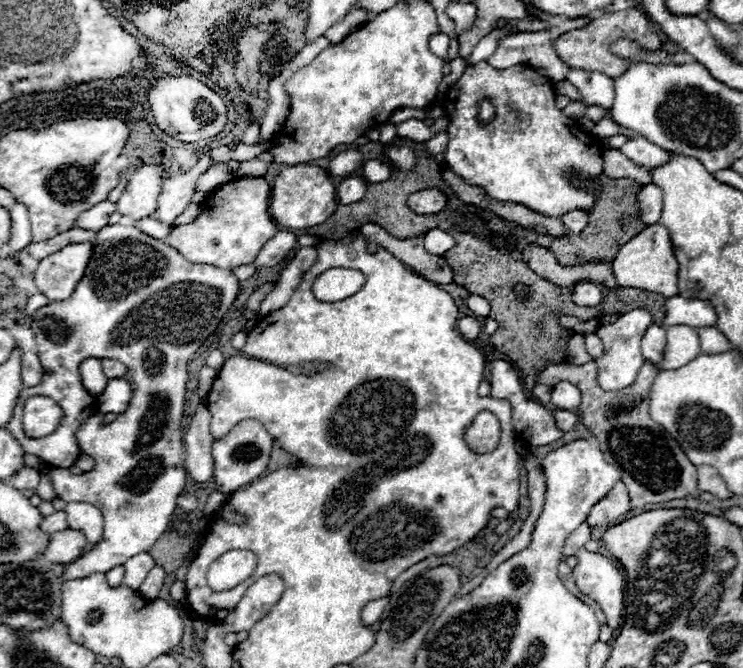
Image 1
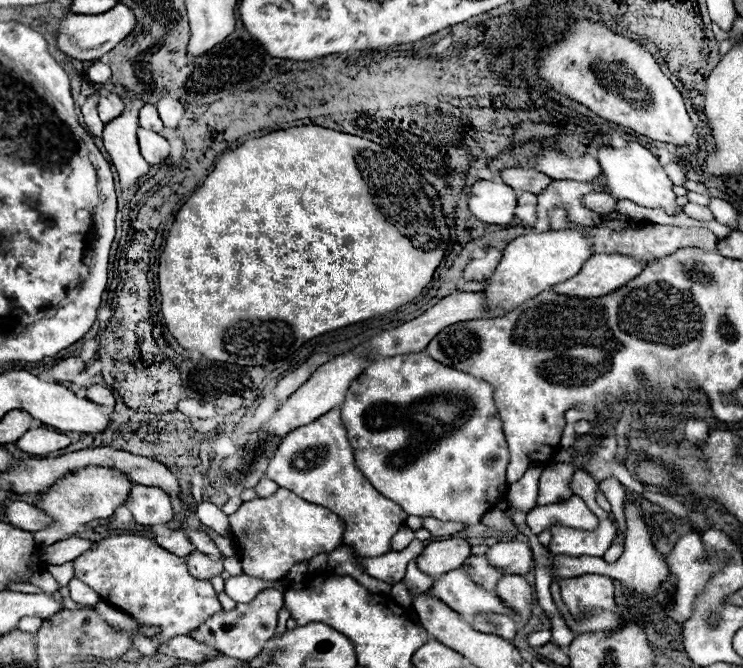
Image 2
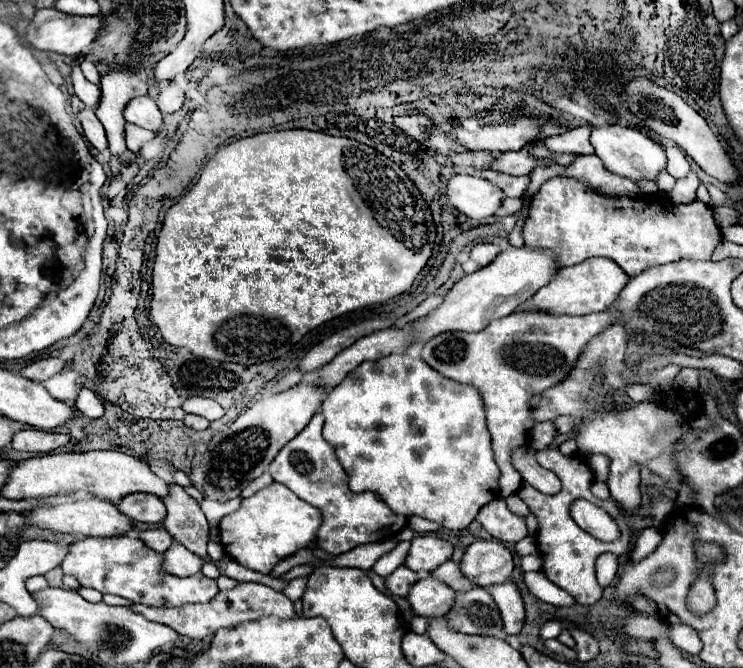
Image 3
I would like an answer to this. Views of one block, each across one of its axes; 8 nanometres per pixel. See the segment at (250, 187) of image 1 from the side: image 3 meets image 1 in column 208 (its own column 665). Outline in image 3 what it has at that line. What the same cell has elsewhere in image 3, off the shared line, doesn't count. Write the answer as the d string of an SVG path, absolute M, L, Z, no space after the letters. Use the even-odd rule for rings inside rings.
M556 176L546 180L534 194L528 218L522 226L524 248L546 250L556 258L558 266L572 266L592 256L614 260L630 278L644 272L648 266L662 266L678 260L710 260L714 248L722 242L720 226L714 220L714 212L704 202L676 204L668 196L640 194L640 196L610 196L592 190L584 180Z

